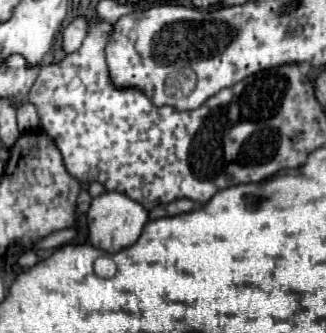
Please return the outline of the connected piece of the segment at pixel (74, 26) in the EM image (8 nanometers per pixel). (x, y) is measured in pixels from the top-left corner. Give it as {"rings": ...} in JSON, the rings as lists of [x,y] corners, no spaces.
{"rings":[[[78,17],[72,23],[68,23],[66,29],[62,31],[62,43],[60,43],[62,51],[64,53],[78,51],[80,45],[82,45],[84,35],[86,35],[86,19],[84,17]]]}

